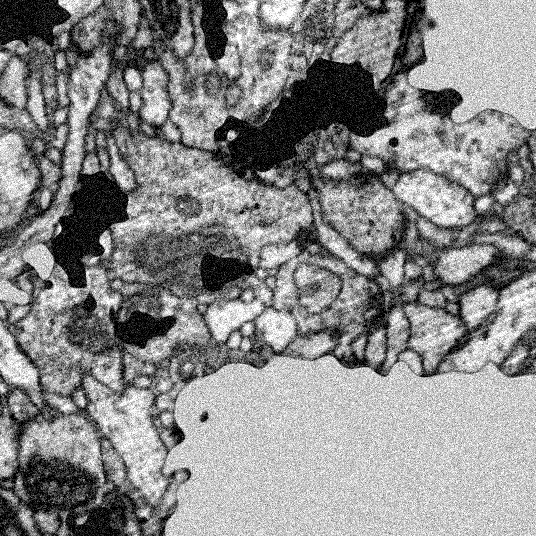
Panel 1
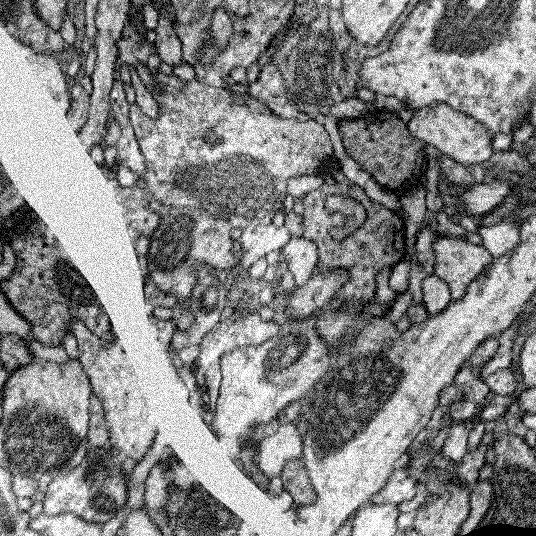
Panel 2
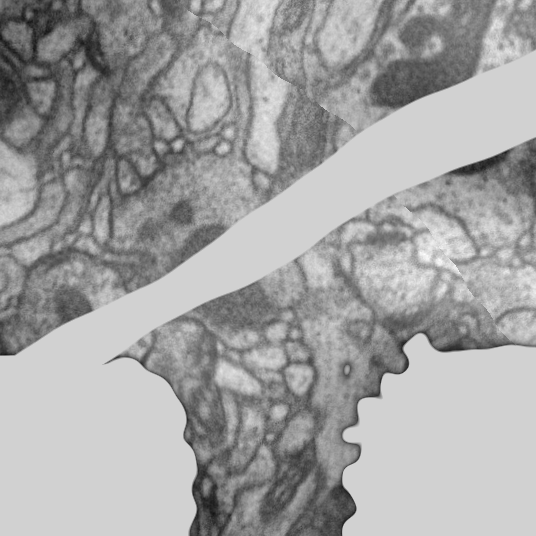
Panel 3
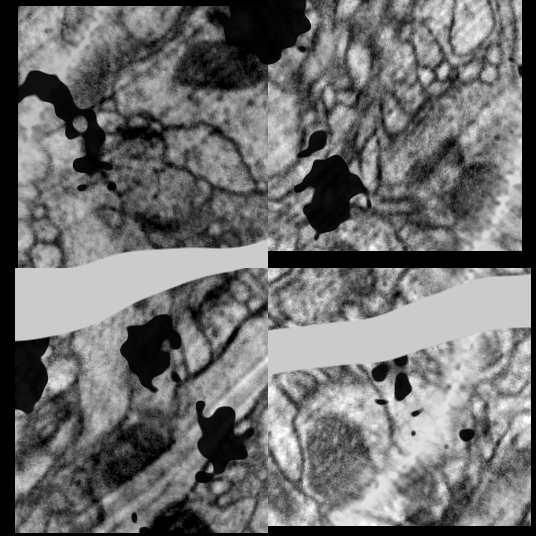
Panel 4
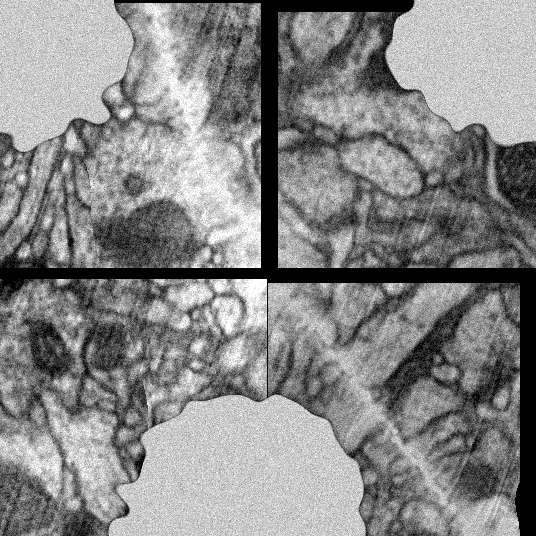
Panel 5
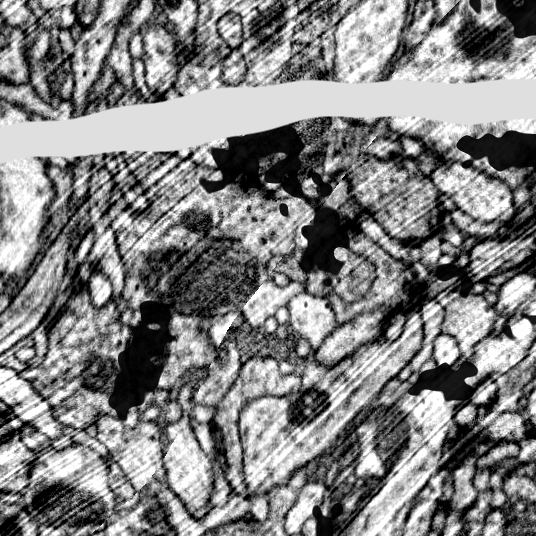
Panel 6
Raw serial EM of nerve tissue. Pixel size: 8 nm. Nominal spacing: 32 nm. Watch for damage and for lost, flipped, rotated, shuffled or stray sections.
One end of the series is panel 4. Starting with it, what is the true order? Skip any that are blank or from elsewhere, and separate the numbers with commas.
4, 3, 5, 2, 1, 6

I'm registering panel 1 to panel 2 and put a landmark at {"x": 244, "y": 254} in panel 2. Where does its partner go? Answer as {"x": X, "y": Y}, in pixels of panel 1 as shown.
{"x": 215, "y": 326}

